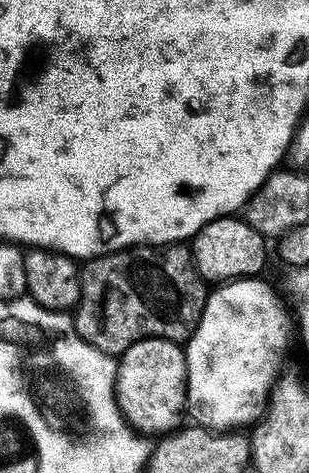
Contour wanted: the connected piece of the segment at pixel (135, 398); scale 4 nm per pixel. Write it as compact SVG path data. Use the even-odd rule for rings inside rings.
M140 338L119 356L115 395L122 417L134 431L161 434L157 436L176 431L182 425L181 417L187 414L184 349L178 343L168 342L166 338Z

